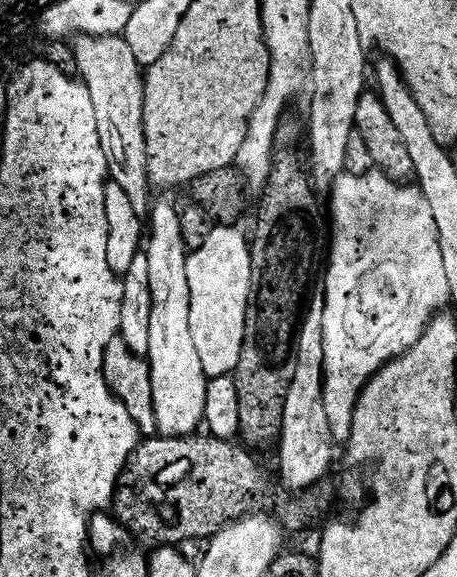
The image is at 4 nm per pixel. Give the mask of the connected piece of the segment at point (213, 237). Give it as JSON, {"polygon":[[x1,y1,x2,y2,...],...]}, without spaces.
{"polygon":[[214,225,203,248,192,251,186,260,188,287,191,292,191,340,195,340,195,352,199,352,199,360,208,379,232,375,243,352,243,336,251,296,251,242,239,231,237,226]]}

